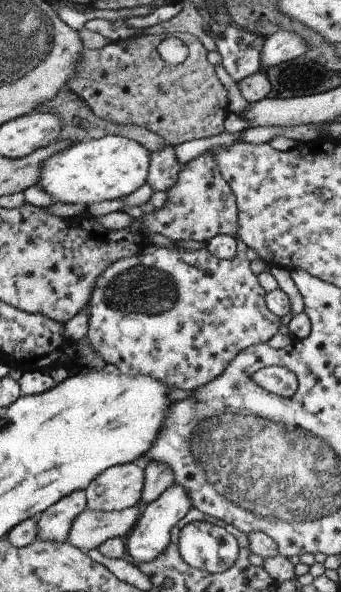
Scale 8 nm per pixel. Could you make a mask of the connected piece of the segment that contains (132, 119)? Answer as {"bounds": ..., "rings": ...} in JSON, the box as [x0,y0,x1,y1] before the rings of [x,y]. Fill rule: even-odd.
{"bounds":[67,31,229,147],"rings":[[[147,31],[146,33],[112,41],[100,49],[85,49],[81,54],[81,60],[75,66],[75,80],[67,82],[67,88],[80,96],[93,111],[95,116],[113,122],[113,124],[134,124],[151,132],[157,132],[165,138],[165,142],[174,147],[187,140],[195,138],[210,138],[225,132],[225,119],[229,113],[229,94],[227,89],[215,74],[215,66],[207,59],[207,49],[193,34],[174,32],[175,38],[179,38],[189,49],[187,58],[171,66],[158,54],[158,41],[163,36]]]}

